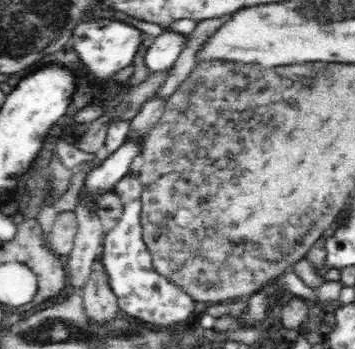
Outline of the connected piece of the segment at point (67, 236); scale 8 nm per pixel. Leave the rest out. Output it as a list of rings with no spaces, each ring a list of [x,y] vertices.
[[[73,211],[59,212],[52,230],[47,233],[47,247],[57,256],[69,254],[74,246],[73,238],[77,231],[76,214]]]

